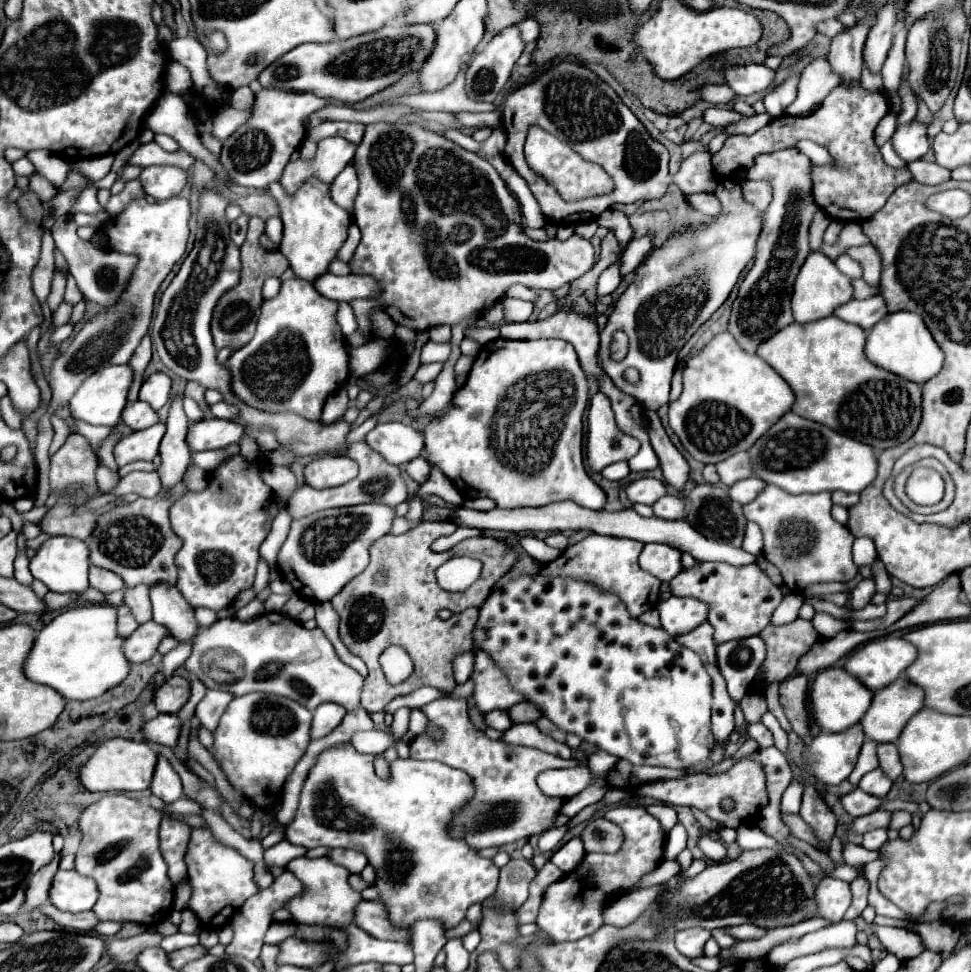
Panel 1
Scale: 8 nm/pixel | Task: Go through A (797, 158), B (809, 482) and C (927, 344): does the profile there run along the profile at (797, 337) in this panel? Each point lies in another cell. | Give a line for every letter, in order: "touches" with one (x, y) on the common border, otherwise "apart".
A: touches (773, 334)
B: touches (834, 430)
C: touches (883, 367)

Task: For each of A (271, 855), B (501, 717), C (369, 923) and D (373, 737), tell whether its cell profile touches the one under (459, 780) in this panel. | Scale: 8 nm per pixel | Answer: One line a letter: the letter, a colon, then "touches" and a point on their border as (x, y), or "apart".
A: touches (295, 844)
B: apart
C: touches (390, 918)
D: touches (359, 751)

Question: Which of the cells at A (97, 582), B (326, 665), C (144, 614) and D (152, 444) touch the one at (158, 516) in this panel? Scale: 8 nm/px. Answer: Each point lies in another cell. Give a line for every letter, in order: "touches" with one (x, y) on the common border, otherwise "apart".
A: touches (110, 570)
B: touches (164, 583)
C: touches (137, 585)
D: apart

